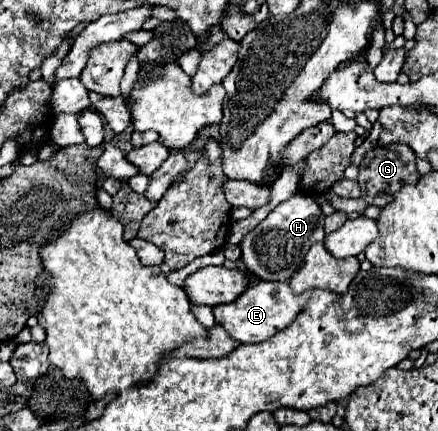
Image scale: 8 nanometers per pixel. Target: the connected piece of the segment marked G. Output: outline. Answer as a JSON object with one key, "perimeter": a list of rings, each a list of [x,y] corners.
{"perimeter":[[[391,143],[391,145],[377,145],[375,149],[371,149],[365,159],[359,165],[359,187],[363,193],[363,199],[369,205],[389,205],[395,199],[395,193],[403,187],[403,185],[415,185],[419,181],[421,173],[415,167],[415,153],[413,149],[409,149],[403,143]]]}

